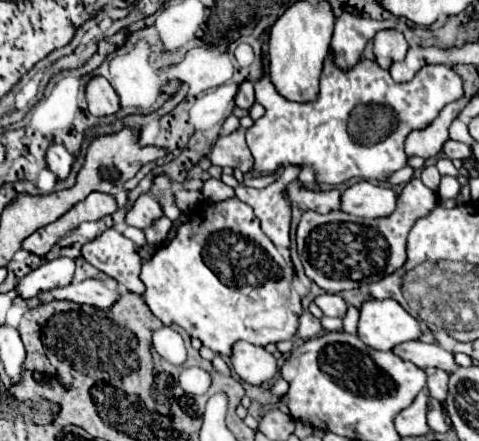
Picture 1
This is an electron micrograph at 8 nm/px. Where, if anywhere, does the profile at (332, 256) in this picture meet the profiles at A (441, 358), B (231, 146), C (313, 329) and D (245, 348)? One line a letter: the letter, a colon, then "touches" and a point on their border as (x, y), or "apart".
A: apart
B: apart
C: apart
D: apart

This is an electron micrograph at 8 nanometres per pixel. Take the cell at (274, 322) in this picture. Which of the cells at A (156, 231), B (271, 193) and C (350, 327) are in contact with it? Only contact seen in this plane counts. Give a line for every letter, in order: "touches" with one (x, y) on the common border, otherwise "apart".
A: touches (163, 243)
B: touches (259, 223)
C: apart

